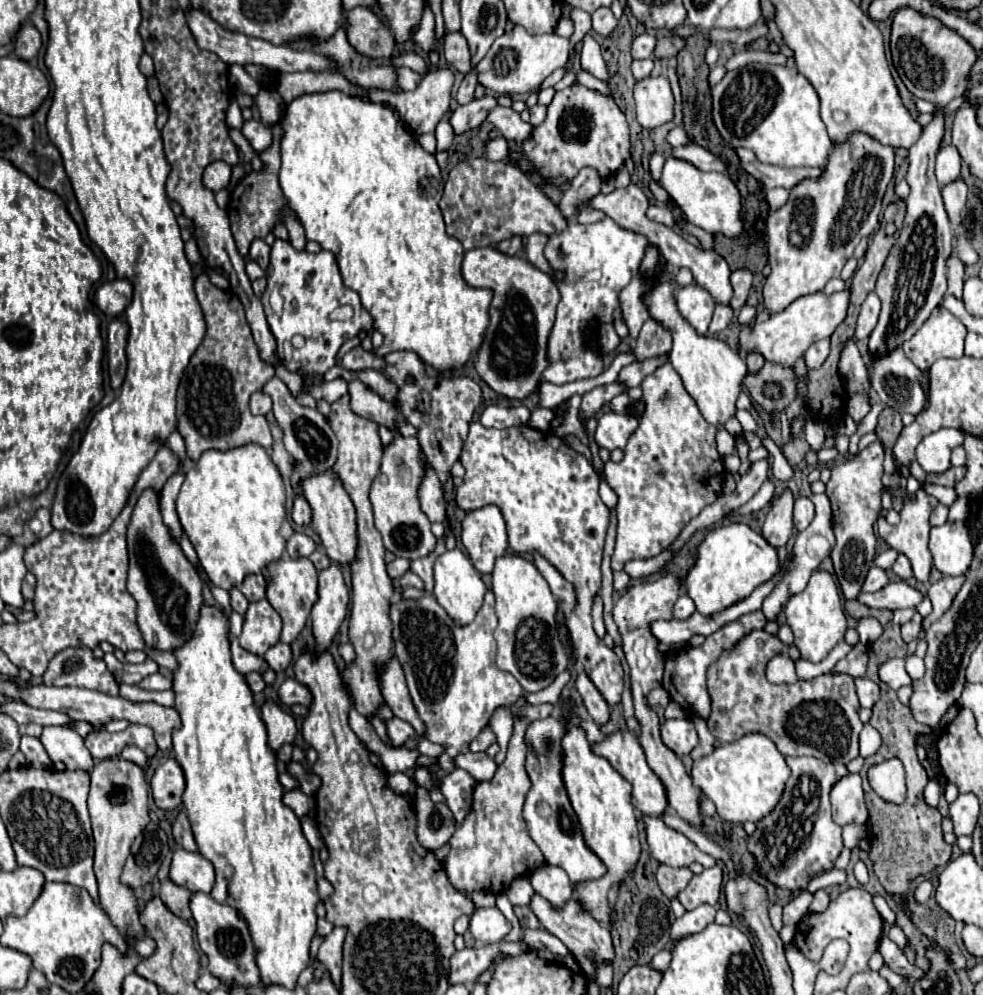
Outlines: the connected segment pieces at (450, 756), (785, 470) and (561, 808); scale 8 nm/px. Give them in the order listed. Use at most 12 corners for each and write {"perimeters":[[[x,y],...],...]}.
{"perimeters":[[[489,591],[455,627],[433,595],[389,607],[425,737],[427,791],[493,711],[523,693],[499,671]],[[769,437],[765,447],[773,455],[771,473],[781,481],[793,477],[793,469],[781,449]],[[557,717],[527,727],[531,791],[523,817],[571,883],[599,879],[561,781]]]}

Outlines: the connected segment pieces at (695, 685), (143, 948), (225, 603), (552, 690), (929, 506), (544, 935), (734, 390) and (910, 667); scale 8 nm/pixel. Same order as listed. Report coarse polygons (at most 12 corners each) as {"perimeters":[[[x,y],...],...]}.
{"perimeters":[[[763,611],[727,623],[665,659],[663,687],[699,717],[711,711],[705,673],[719,653],[767,623]],[[145,935],[133,943],[141,959],[155,951],[155,941]],[[211,587],[213,597],[219,607],[223,607],[223,613],[231,615],[229,605],[229,593],[219,587]],[[567,669],[555,677],[543,690],[525,693],[525,699],[534,705],[555,704],[557,695],[570,678]],[[901,485],[897,525],[877,519],[879,537],[907,555],[917,581],[931,571],[929,515],[939,501],[921,487],[911,501]],[[525,929],[529,949],[547,949],[559,957],[571,955],[549,931]],[[661,269],[645,299],[671,331],[669,361],[707,423],[737,413],[745,359],[697,335]],[[907,657],[907,673],[911,679],[925,675],[923,659]]]}

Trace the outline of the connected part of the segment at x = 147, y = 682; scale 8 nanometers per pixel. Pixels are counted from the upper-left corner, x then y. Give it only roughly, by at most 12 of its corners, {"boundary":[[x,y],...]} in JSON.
{"boundary":[[155,673],[139,683],[147,691],[171,689],[171,679]]}

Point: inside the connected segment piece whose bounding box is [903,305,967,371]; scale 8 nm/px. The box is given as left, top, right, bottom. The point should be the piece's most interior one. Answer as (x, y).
(942, 335)

